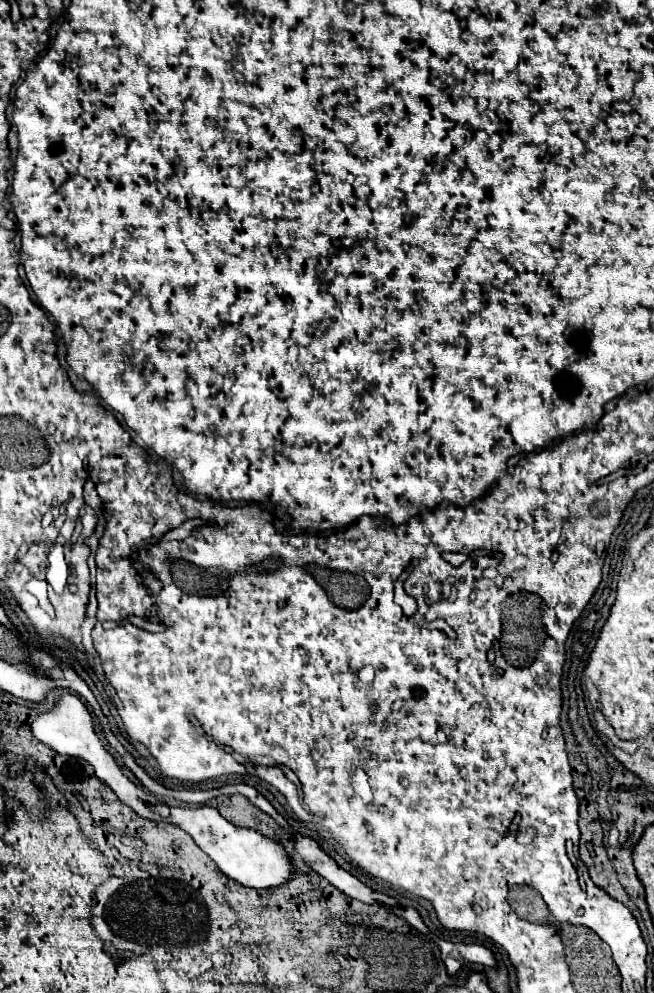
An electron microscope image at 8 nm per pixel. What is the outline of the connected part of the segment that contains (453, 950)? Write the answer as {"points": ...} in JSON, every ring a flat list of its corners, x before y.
{"points":[[435,935,429,937,432,937,433,941,439,946,442,961,444,961,450,977,458,975,462,971,462,967,466,967,470,963,478,963,482,967,498,967,494,955,482,945,453,943]]}

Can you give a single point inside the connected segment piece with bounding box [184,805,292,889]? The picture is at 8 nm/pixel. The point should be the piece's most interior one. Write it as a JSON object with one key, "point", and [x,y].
{"point":[253,860]}

